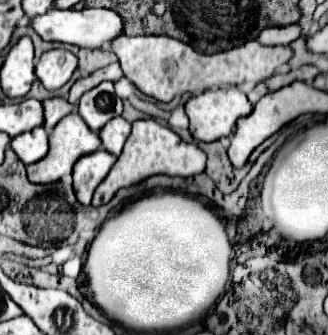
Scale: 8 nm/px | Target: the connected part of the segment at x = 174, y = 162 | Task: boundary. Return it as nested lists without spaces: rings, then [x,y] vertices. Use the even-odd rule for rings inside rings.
[[[140,119],[132,123],[132,133],[128,141],[124,143],[122,155],[106,175],[106,179],[96,187],[92,205],[100,207],[112,199],[112,195],[122,187],[132,187],[136,183],[142,183],[144,179],[152,175],[178,175],[178,177],[190,177],[202,173],[206,167],[206,153],[198,149],[194,143],[184,143],[172,129],[160,125],[154,119]]]

